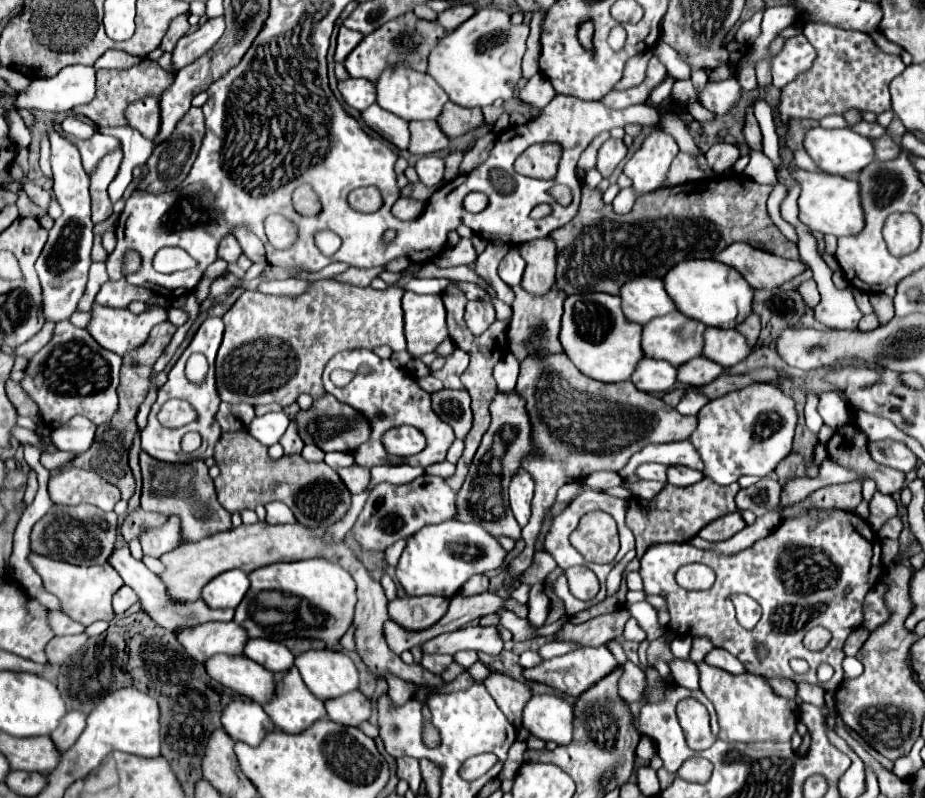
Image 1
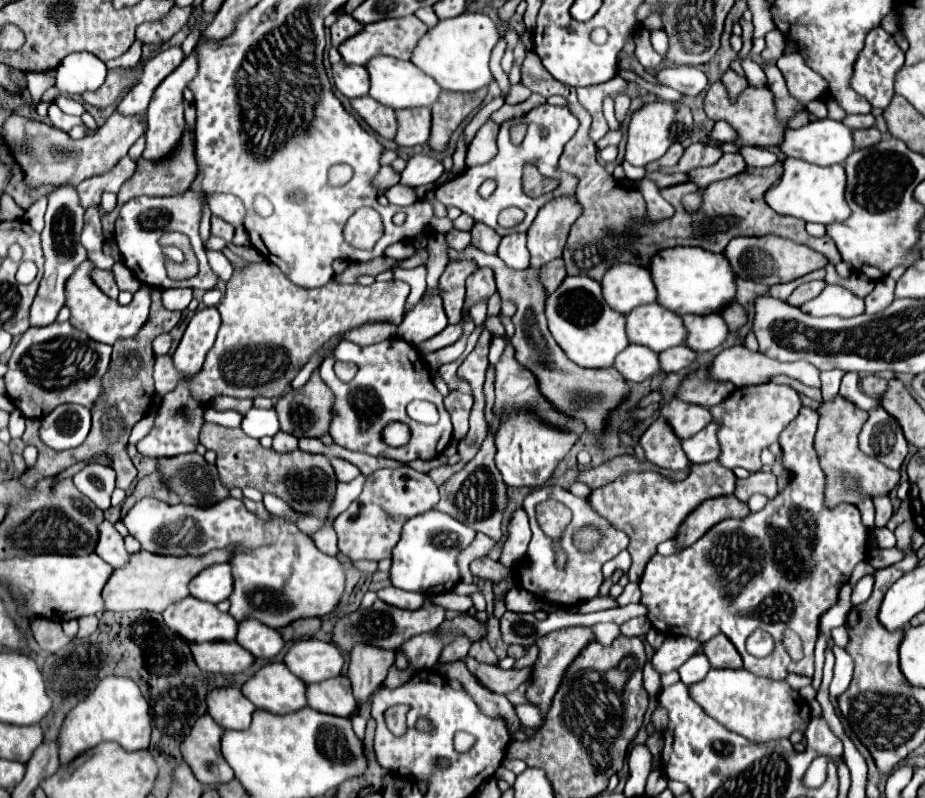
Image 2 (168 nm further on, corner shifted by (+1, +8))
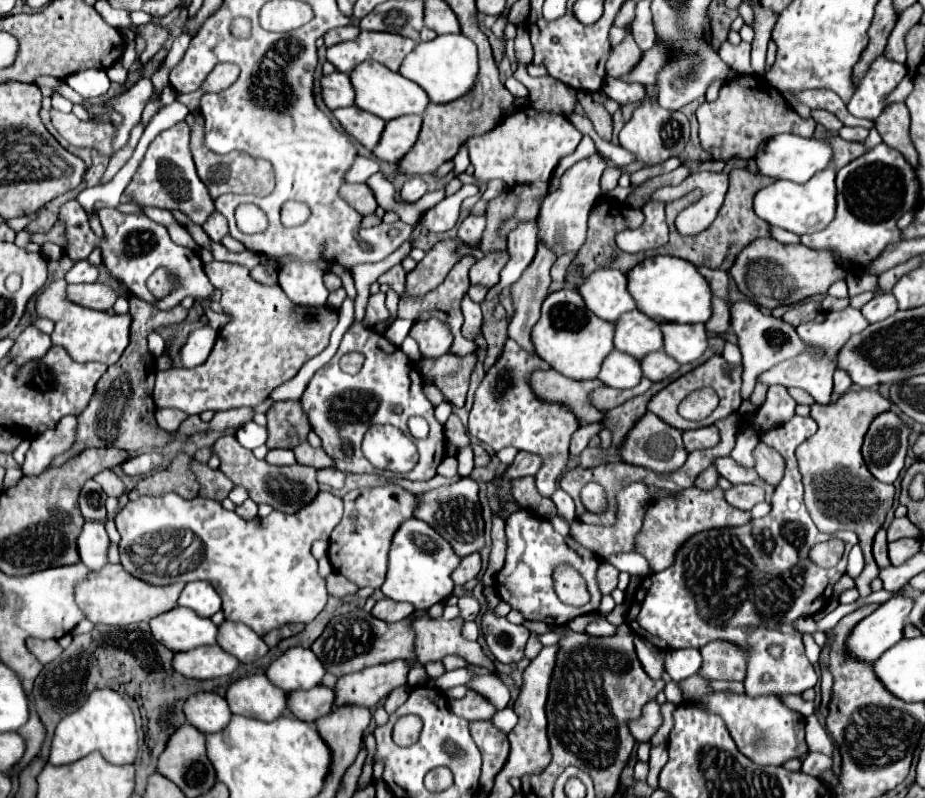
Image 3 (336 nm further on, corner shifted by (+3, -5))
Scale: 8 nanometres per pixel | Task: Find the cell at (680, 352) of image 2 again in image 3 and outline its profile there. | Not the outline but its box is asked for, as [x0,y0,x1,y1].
[640,351,678,381]

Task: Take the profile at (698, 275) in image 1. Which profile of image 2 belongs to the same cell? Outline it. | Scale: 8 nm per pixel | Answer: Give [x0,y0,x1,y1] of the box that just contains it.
[650,248,736,316]

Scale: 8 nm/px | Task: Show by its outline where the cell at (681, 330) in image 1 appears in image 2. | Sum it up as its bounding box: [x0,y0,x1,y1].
[626,302,688,352]

